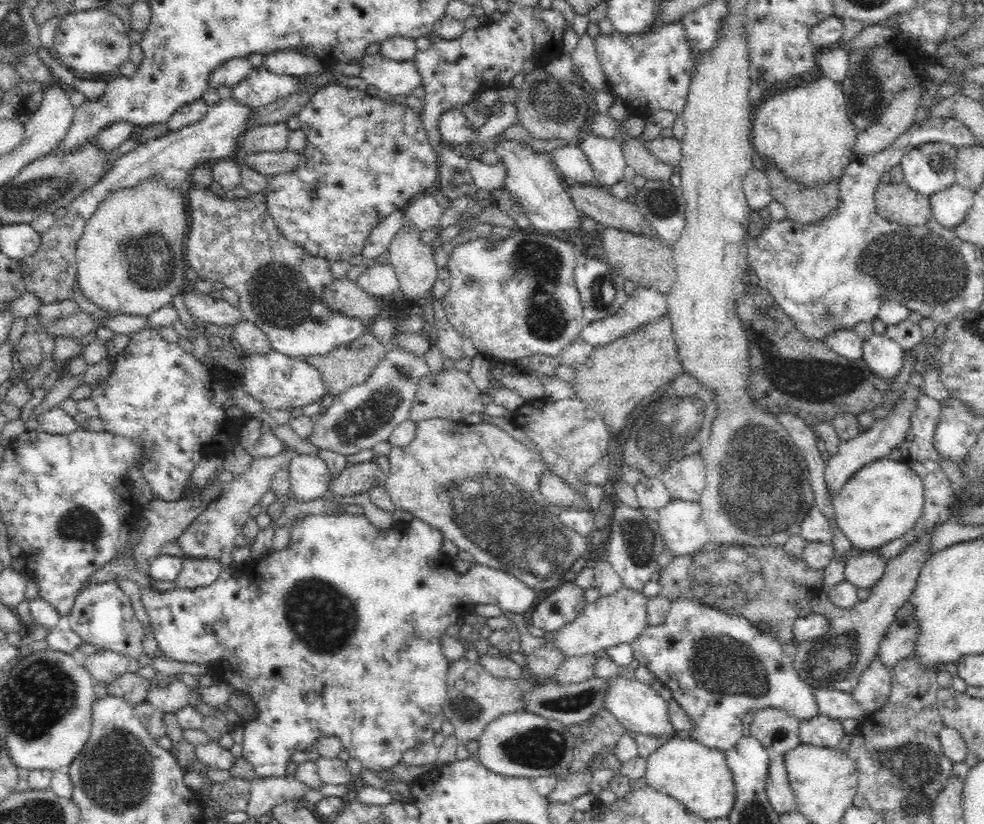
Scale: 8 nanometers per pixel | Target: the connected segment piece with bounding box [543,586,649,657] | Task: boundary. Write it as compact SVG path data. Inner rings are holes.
M624 586L614 591L614 594L601 595L593 603L588 603L580 616L560 630L546 633L544 645L552 645L562 649L564 657L592 654L599 650L606 650L609 646L634 642L635 638L648 626L647 601L649 597L642 591L632 590Z

